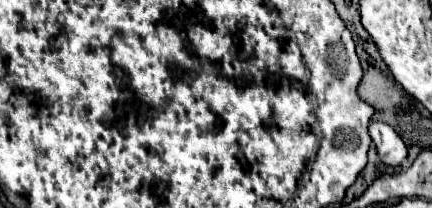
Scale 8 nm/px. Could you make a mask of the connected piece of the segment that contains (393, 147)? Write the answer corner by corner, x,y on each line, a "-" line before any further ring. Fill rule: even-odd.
372,122
370,138
378,150
378,158
382,164
392,166
392,168
402,166
402,162
408,156
408,148
392,126
388,126
384,122

